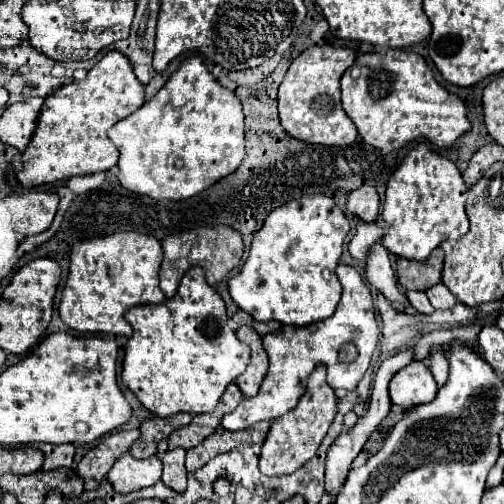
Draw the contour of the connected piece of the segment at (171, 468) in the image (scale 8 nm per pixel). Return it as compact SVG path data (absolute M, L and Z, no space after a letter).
M160 442L158 456L162 458L162 464L164 464L162 482L176 492L184 492L186 490L186 468L184 468L186 450L182 450L182 448L168 450L166 442Z

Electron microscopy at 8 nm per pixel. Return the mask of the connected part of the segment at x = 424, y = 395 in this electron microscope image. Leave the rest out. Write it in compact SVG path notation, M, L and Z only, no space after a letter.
M414 360L412 364L398 370L390 382L390 398L404 410L432 402L438 392L436 380L424 360Z

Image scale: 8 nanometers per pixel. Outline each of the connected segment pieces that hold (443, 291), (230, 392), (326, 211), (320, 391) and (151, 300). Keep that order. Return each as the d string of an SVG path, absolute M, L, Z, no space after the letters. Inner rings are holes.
M436 284L436 286L428 288L426 296L428 296L430 304L438 310L446 310L446 308L452 308L456 304L456 298L448 292L448 288L444 284Z
M230 384L230 386L226 388L224 396L222 396L222 402L224 402L224 404L236 404L236 406L238 406L242 398L244 398L244 396L242 396L240 388L238 388L236 384Z
M306 194L278 206L254 234L242 270L228 280L232 300L258 322L276 320L282 324L306 326L330 318L342 294L336 266L348 230L348 218L334 200L324 194Z
M320 364L310 374L306 392L300 398L298 406L294 410L290 410L288 414L284 414L282 418L276 418L272 422L270 432L268 432L268 436L262 444L262 452L260 452L260 472L266 476L282 476L282 474L292 474L294 470L302 468L316 454L336 412L338 412L338 398L326 382L326 366Z
M114 232L104 238L90 238L90 240L76 242L70 252L68 282L58 306L62 322L78 332L106 332L106 334L130 336L132 326L126 322L124 312L138 304L160 304L166 300L164 292L158 288L160 264L162 264L162 246L160 241L150 234Z

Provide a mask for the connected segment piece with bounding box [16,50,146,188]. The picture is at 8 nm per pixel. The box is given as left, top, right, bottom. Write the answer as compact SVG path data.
M108 52L84 80L64 84L50 94L40 110L36 134L22 154L24 168L16 174L26 188L68 180L70 176L106 172L118 162L118 150L108 140L108 130L140 104L146 102L144 84L136 78L130 60L118 52Z

